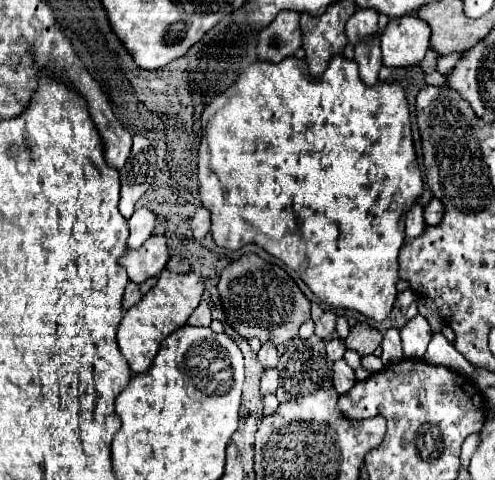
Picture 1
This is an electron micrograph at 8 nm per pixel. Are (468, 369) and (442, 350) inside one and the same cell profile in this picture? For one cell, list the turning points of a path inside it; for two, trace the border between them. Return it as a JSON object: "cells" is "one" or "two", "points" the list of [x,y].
{"cells":"one","points":[[454,362]]}

